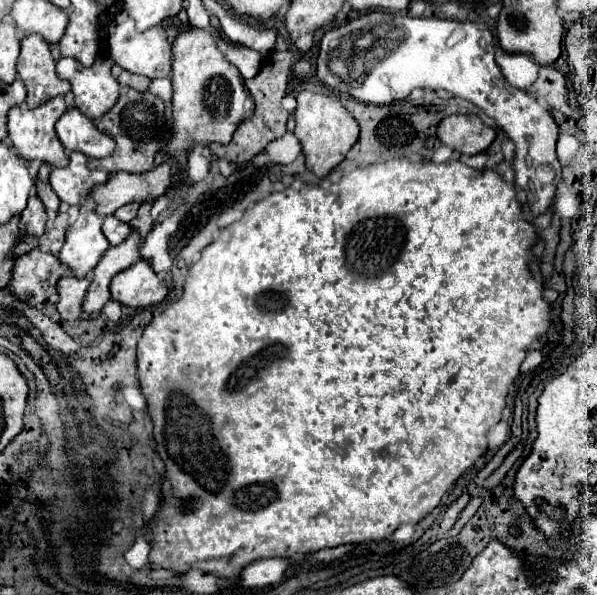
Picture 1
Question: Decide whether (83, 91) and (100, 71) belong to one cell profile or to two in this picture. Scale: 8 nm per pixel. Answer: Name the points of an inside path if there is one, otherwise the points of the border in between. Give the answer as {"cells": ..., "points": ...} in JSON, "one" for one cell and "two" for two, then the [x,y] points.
{"cells":"one","points":[[95,80]]}

